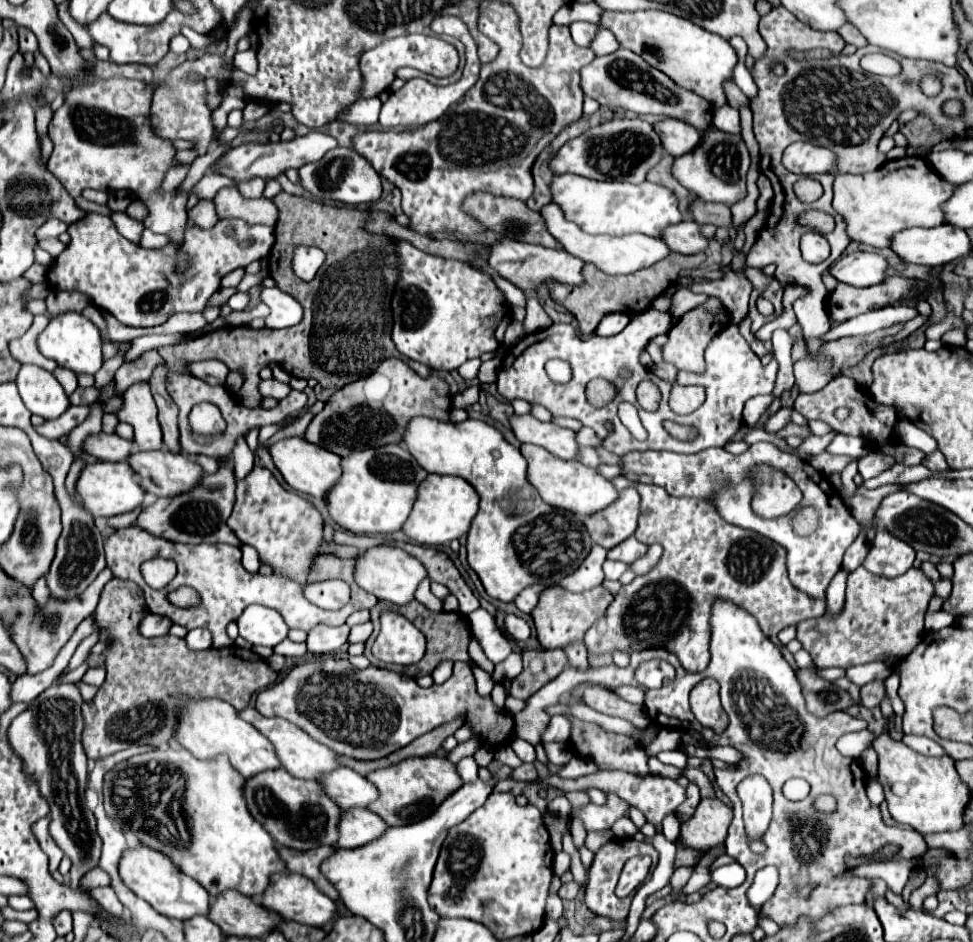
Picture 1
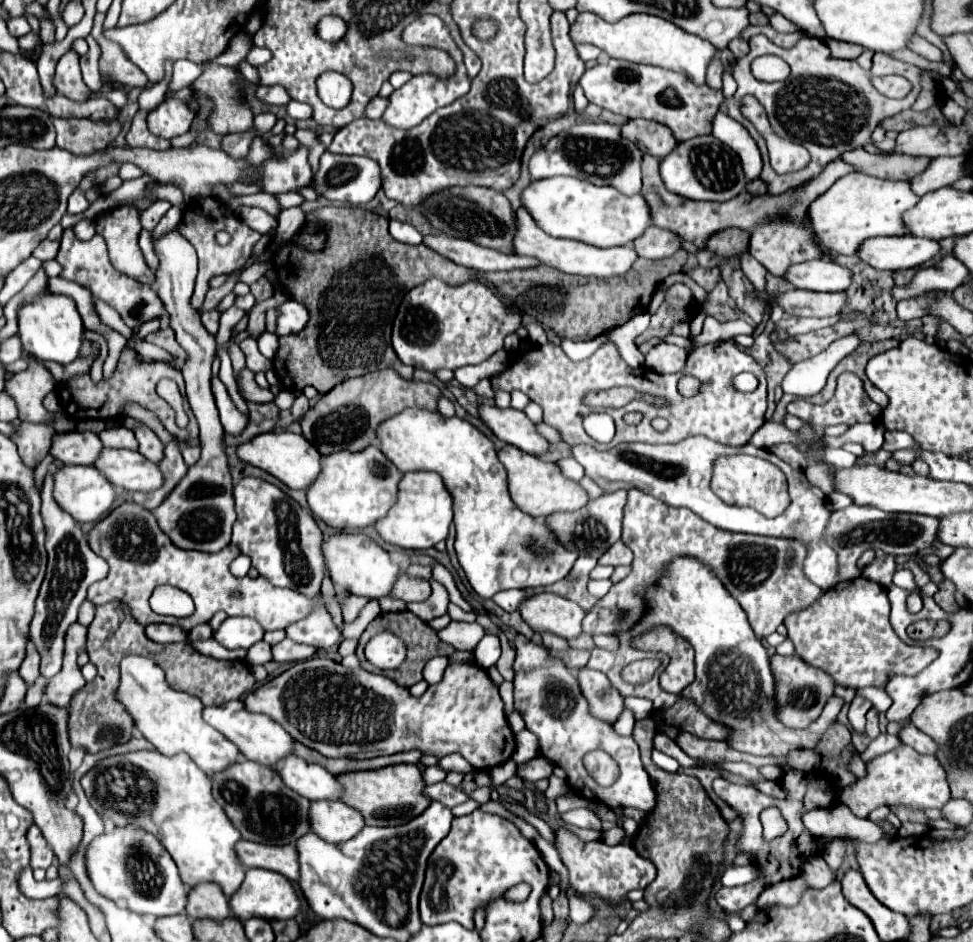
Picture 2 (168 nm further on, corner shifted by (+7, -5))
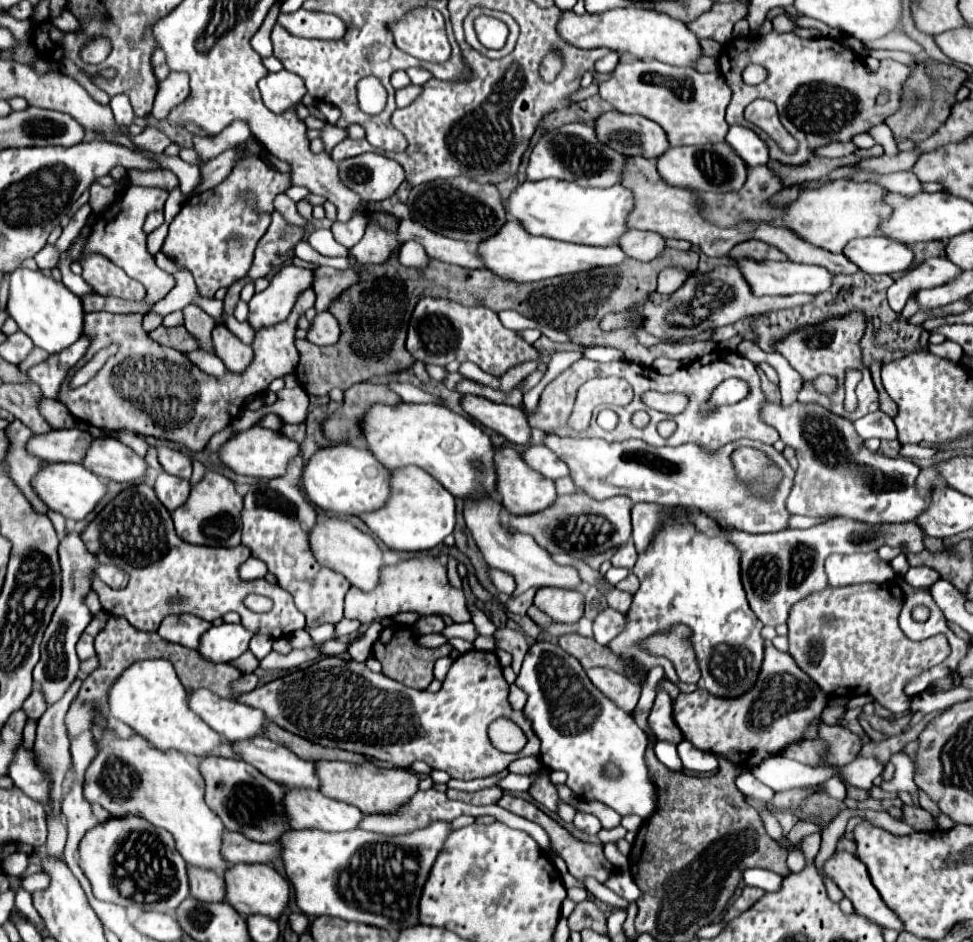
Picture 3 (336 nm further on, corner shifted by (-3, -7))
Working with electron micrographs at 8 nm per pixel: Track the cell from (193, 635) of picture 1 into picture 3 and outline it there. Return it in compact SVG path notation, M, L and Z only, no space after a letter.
M256 634L250 642L250 652L262 660L266 654L272 652L272 638L264 638L264 634Z

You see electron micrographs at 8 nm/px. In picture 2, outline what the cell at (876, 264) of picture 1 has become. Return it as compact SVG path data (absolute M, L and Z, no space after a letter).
M808 260L788 268L784 280L812 292L842 292L850 286L850 270L830 260Z

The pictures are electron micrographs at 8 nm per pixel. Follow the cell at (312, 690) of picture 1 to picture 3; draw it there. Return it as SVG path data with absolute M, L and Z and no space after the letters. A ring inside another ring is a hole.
M470 650L462 656L458 656L442 682L442 688L436 694L412 690L388 676L374 674L366 668L362 662L346 662L342 658L322 658L314 662L308 668L302 668L298 672L286 674L274 682L268 682L264 686L254 688L252 692L240 696L238 700L242 704L248 704L252 708L262 710L270 722L278 724L280 728L302 736L314 744L328 746L328 748L340 748L350 750L356 754L364 754L376 760L390 762L394 766L406 768L416 760L424 760L436 770L446 770L452 774L452 778L460 780L474 780L484 778L496 772L502 772L508 768L508 764L520 756L536 756L540 752L540 740L530 728L530 722L522 716L522 712L514 712L508 704L508 682L502 676L502 666L498 662L498 656L494 652L480 652ZM498 718L510 718L514 724L522 728L528 742L518 754L506 754L492 746L486 730L488 726Z

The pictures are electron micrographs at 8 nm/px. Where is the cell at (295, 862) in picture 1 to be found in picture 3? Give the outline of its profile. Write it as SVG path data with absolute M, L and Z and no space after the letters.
M238 832L224 834L224 858L230 864L272 864L282 858L282 844L260 844L244 838Z

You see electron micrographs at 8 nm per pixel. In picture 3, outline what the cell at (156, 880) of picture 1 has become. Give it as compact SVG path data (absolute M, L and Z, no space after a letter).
M112 818L92 828L80 842L78 864L90 880L94 896L118 906L174 914L180 902L190 896L188 864L174 848L174 838L144 818Z

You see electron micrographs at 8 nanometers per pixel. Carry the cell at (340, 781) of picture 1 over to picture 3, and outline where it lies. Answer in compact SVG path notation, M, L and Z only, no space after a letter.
M260 736L248 742L234 744L234 750L242 760L258 768L264 776L280 782L288 788L310 788L320 790L316 764L298 758L292 750Z

